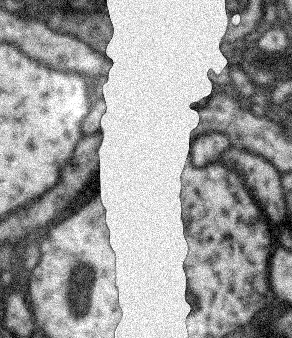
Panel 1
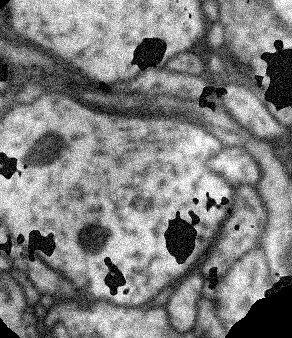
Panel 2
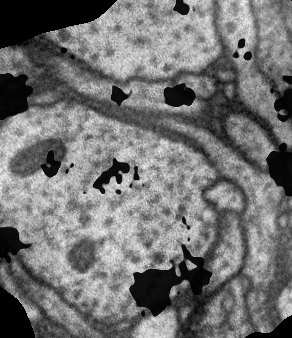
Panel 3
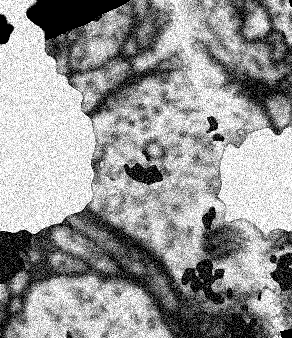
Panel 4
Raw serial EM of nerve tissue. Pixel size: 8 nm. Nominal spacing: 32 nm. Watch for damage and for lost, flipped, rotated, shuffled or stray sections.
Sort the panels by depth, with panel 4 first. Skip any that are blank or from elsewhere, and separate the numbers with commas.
4, 2, 1, 3

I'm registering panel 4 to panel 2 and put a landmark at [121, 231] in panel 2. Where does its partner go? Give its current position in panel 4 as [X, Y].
[183, 135]

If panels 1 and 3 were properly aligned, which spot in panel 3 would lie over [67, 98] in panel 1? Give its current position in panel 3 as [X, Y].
[199, 50]

